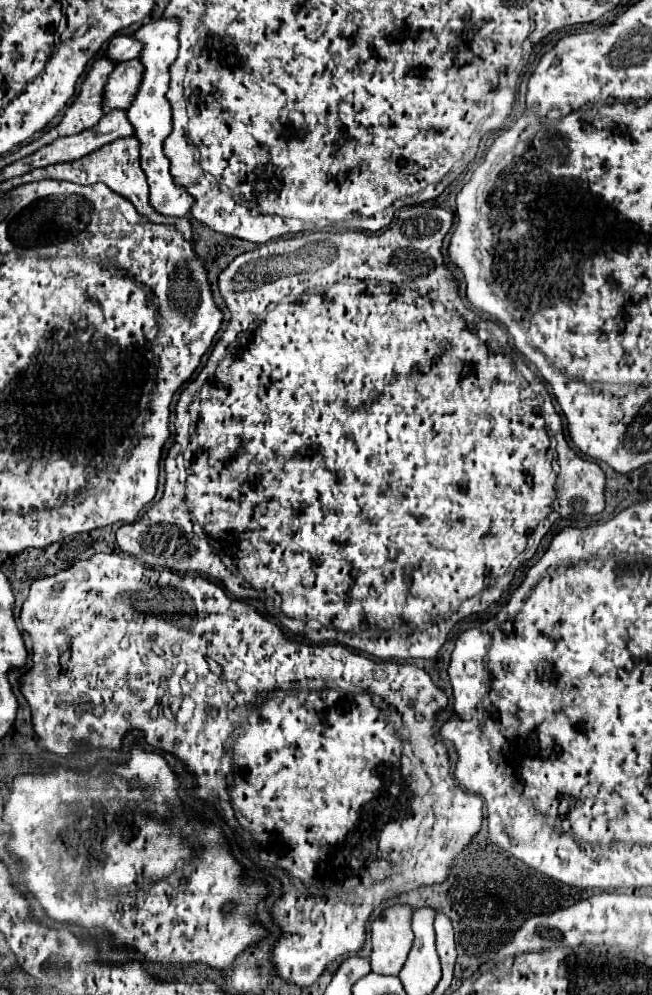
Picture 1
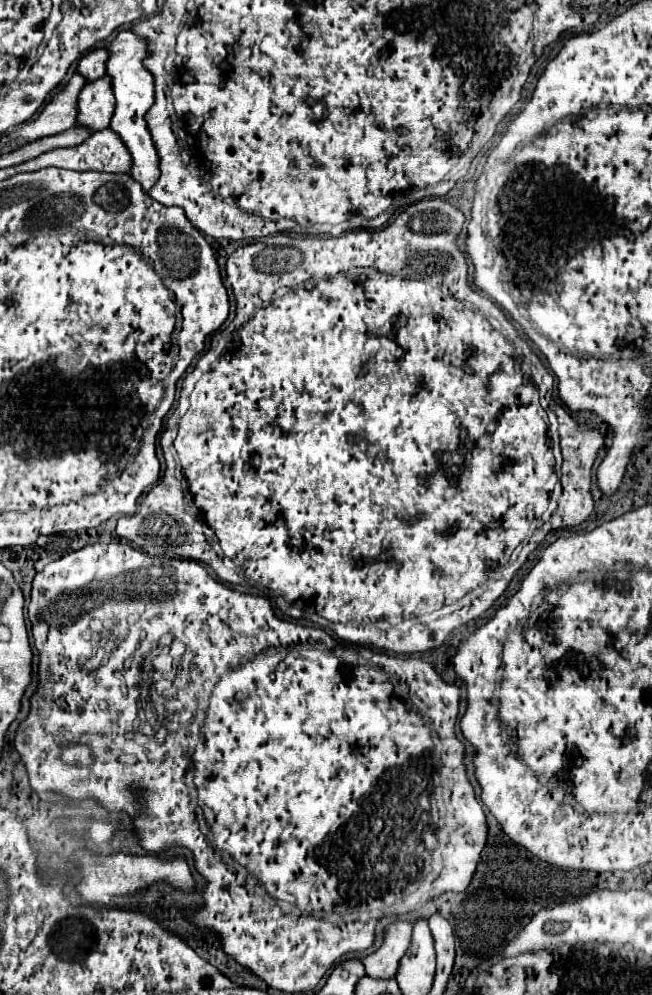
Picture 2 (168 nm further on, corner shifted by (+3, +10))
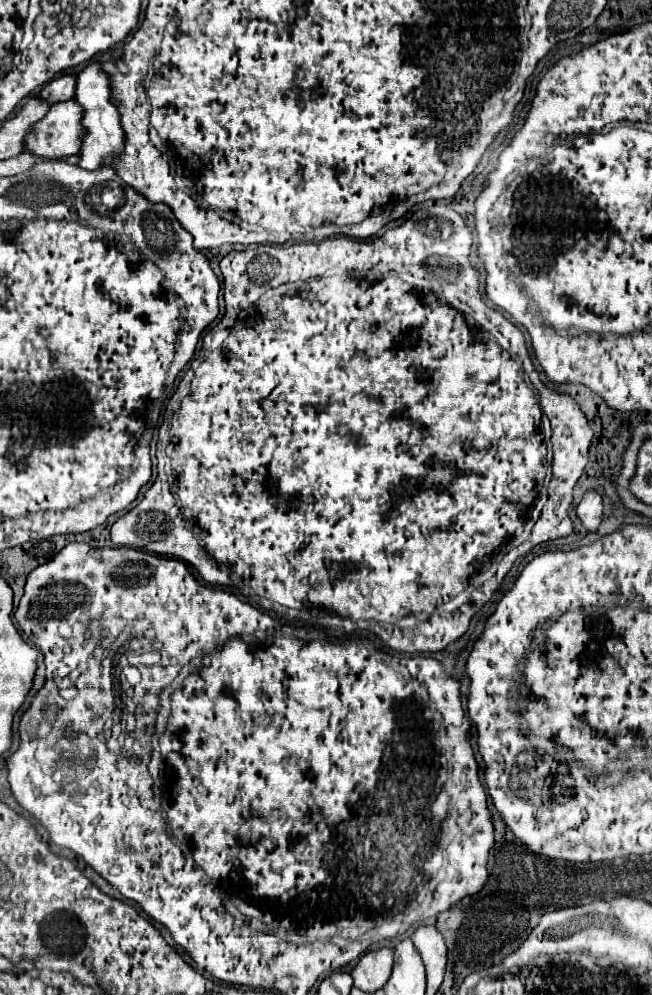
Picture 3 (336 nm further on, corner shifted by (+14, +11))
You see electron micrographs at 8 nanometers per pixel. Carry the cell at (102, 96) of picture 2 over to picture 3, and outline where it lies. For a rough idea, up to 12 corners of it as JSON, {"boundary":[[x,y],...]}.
{"boundary":[[57,103],[25,135],[23,153],[49,161],[77,155],[81,107]]}

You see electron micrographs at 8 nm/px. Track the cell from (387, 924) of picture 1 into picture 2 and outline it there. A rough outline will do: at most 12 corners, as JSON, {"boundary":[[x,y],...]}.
{"boundary":[[394,920],[382,946],[362,962],[372,978],[392,978],[410,946],[412,922]]}

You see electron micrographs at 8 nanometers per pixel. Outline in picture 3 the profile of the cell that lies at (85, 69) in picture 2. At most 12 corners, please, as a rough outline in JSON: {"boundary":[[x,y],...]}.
{"boundary":[[61,75],[37,95],[55,105],[73,99],[75,77]]}

